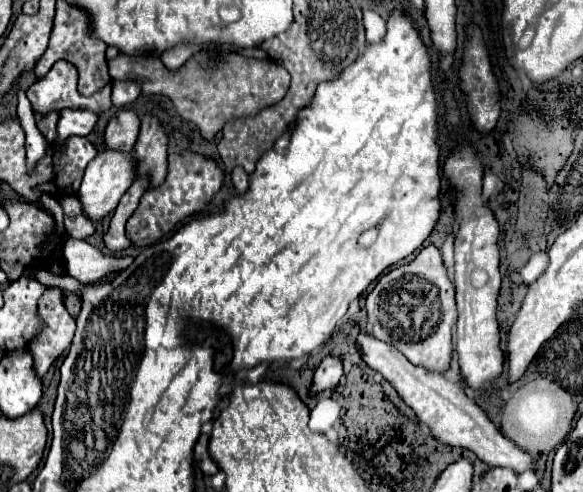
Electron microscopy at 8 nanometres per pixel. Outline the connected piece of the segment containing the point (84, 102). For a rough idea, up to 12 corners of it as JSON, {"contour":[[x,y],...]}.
{"contour":[[55,62],[27,98],[35,114],[63,108],[107,112],[111,86],[77,92],[77,70]]}

